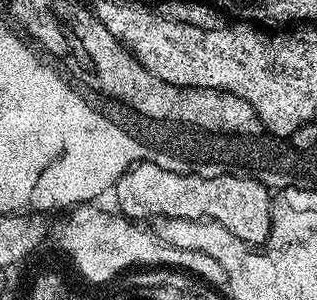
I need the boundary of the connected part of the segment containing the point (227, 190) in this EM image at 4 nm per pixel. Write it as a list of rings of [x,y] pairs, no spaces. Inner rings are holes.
[[[138,160],[117,180],[116,193],[116,208],[130,221],[149,223],[158,217],[214,221],[223,223],[231,235],[243,239],[248,245],[262,245],[269,237],[273,222],[270,186],[244,175],[196,177],[154,160]]]

